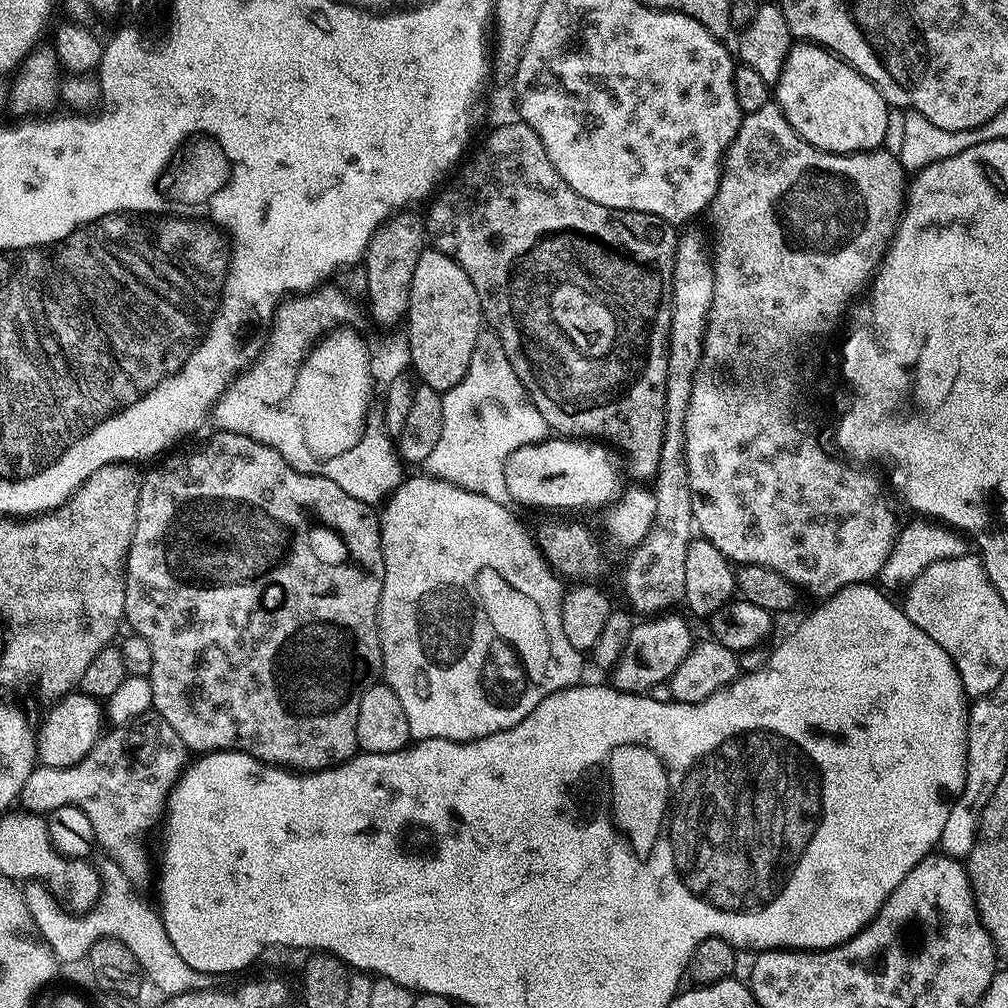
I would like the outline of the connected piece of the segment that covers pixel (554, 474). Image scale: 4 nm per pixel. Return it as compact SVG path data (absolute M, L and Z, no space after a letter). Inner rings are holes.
M549 438L539 444L514 450L514 454L510 454L504 463L504 490L507 499L517 500L528 508L590 508L606 501L618 490L616 468L612 465L611 458L598 448L601 447L576 438Z

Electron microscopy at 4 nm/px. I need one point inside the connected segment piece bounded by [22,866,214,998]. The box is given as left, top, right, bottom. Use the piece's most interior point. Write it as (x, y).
(118, 913)

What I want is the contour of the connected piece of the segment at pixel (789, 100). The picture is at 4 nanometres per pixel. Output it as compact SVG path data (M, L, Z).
M811 42L793 43L788 51L786 62L782 66L782 74L774 85L775 103L784 111L784 116L794 126L794 130L806 142L827 152L870 152L881 147L880 144L888 136L888 112L890 105L880 91L858 70L841 60L835 52Z

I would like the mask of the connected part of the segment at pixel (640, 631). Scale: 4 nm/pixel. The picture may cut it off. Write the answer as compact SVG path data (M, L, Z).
M662 614L657 618L648 618L645 619L648 620L645 624L633 623L626 648L622 650L622 654L610 670L611 687L617 688L619 692L644 694L653 684L670 679L694 643L687 622L680 616L672 615L676 614Z

